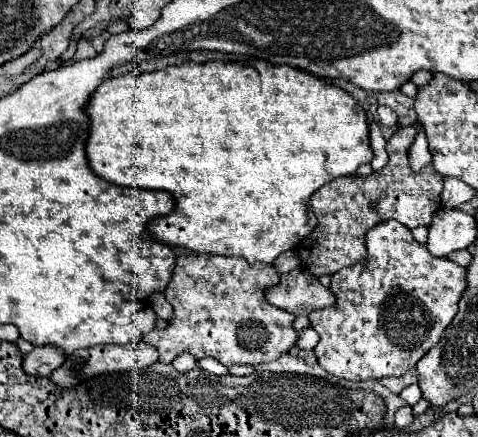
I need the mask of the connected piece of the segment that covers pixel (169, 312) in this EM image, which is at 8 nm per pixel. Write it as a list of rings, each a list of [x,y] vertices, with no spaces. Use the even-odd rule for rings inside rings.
[[[163,293],[151,295],[149,303],[151,303],[151,307],[157,311],[157,315],[159,315],[161,319],[165,319],[165,321],[171,321],[171,319],[173,319],[173,307],[171,307],[171,303],[165,299]]]

